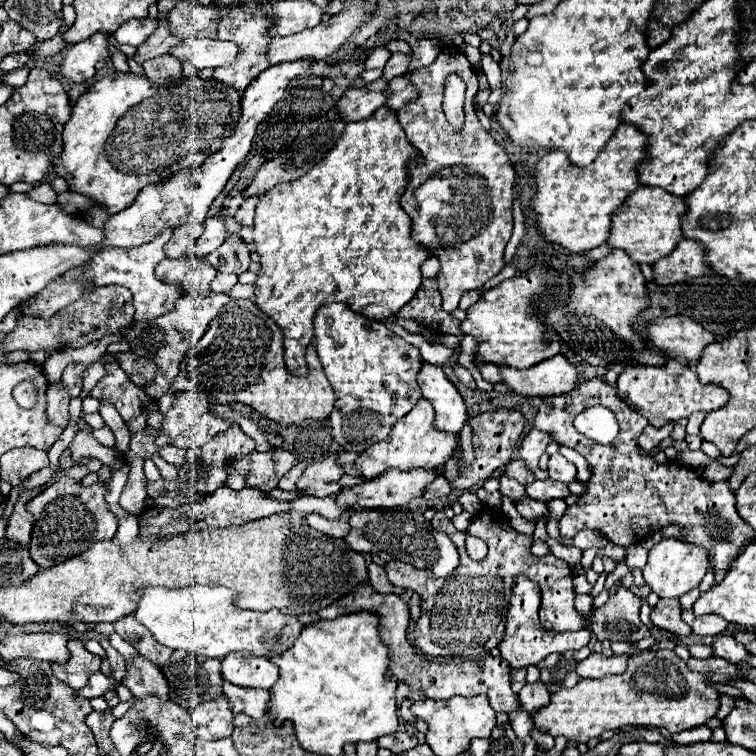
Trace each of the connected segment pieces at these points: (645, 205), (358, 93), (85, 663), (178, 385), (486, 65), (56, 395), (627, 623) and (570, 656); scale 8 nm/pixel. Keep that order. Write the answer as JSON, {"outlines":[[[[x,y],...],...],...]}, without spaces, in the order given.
{"outlines":[[[[640,186],[612,214],[612,230],[608,244],[622,248],[638,264],[654,264],[668,256],[682,236],[682,212],[686,212],[686,196],[674,196],[658,186]]],[[[364,86],[360,88],[348,88],[344,96],[338,100],[340,116],[346,122],[356,122],[368,118],[372,112],[376,112],[380,106],[386,104],[388,96],[392,96],[386,90],[368,90]]],[[[70,640],[68,650],[70,650],[68,664],[52,664],[52,670],[62,682],[66,682],[74,690],[78,690],[78,688],[86,686],[88,676],[92,672],[100,670],[102,658],[90,654],[84,646],[84,640]]],[[[230,300],[220,310],[220,314],[210,322],[210,328],[206,330],[202,340],[198,340],[198,344],[188,350],[186,362],[184,362],[184,366],[180,366],[180,374],[174,380],[170,390],[182,392],[182,390],[194,388],[194,390],[204,392],[210,402],[218,402],[218,404],[242,402],[242,404],[248,404],[254,410],[258,410],[262,416],[280,422],[282,426],[300,424],[310,418],[322,420],[322,418],[330,416],[330,412],[334,408],[334,390],[324,376],[324,370],[316,356],[314,344],[310,344],[306,350],[306,362],[308,362],[308,376],[302,376],[302,378],[292,376],[284,364],[282,328],[278,330],[274,320],[270,320],[270,316],[266,316],[252,300]]],[[[484,54],[484,58],[482,58],[482,70],[484,70],[484,74],[486,74],[488,84],[490,84],[492,90],[496,90],[496,88],[502,86],[502,80],[500,80],[500,66],[498,66],[488,54]]],[[[52,384],[48,388],[48,404],[46,404],[46,414],[48,414],[48,420],[52,424],[58,424],[60,428],[66,428],[68,422],[70,422],[70,416],[68,416],[68,402],[70,402],[70,396],[64,388]]],[[[620,588],[602,608],[594,612],[592,632],[598,640],[610,642],[638,642],[648,636],[650,632],[640,620],[640,598],[634,592]]],[[[574,652],[548,656],[546,660],[542,660],[542,664],[538,664],[538,668],[542,672],[540,680],[548,686],[548,690],[552,694],[564,686],[570,688],[580,680],[576,674],[576,664],[578,662],[574,660]]]]}

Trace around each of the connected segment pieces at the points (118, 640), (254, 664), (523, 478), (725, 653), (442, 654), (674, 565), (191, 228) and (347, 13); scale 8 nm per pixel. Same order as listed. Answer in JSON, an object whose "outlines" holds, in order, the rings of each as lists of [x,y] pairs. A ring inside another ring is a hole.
{"outlines":[[[[117,633],[111,634],[109,638],[112,646],[122,654],[125,661],[138,654],[136,649],[130,643],[123,640]]],[[[232,652],[222,660],[224,680],[248,688],[272,688],[278,680],[278,666],[268,658]]],[[[522,458],[512,460],[512,462],[506,466],[504,472],[506,472],[510,478],[514,478],[514,480],[518,480],[518,482],[522,482],[522,484],[532,484],[532,482],[536,480],[534,472],[530,472],[530,470],[526,468],[526,464],[522,464]]],[[[724,634],[716,636],[714,642],[712,642],[712,648],[714,648],[716,656],[720,656],[720,658],[724,658],[728,662],[734,662],[734,664],[748,658],[746,648],[742,644],[738,644],[732,636],[724,636]]],[[[436,512],[432,518],[432,528],[444,532],[460,552],[460,566],[448,578],[436,578],[430,568],[412,568],[412,564],[402,564],[400,560],[390,560],[386,564],[388,580],[394,586],[410,588],[422,598],[422,616],[414,628],[416,646],[432,658],[472,658],[488,654],[502,640],[506,626],[506,612],[510,604],[512,584],[518,576],[528,576],[538,584],[542,592],[540,620],[546,630],[570,632],[584,628],[584,616],[574,606],[574,586],[572,568],[556,558],[552,552],[538,558],[532,554],[532,536],[516,532],[510,526],[500,526],[494,522],[490,512],[480,512],[472,520],[466,532],[454,528],[454,524]],[[466,536],[476,536],[488,544],[488,554],[482,560],[472,560],[466,556]]],[[[662,538],[648,552],[648,564],[644,566],[644,580],[660,598],[678,598],[702,582],[708,566],[710,558],[706,558],[704,548],[686,544],[680,538]]],[[[184,224],[184,226],[178,226],[178,230],[174,232],[174,236],[170,238],[170,242],[164,246],[166,250],[166,256],[168,258],[180,258],[186,254],[186,248],[190,242],[194,242],[202,232],[198,228],[198,224]]],[[[348,6],[346,10],[342,10],[340,14],[330,16],[328,22],[320,22],[318,26],[306,30],[306,32],[298,32],[292,36],[282,36],[282,38],[274,38],[268,46],[268,58],[270,64],[280,64],[280,62],[290,62],[290,60],[300,60],[300,58],[310,58],[310,60],[320,60],[326,56],[332,56],[362,24],[366,24],[370,18],[374,16],[374,12],[360,12],[360,6]]]]}

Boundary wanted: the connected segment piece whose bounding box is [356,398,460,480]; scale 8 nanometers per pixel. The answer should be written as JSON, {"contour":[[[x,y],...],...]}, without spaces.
{"contour":[[[420,398],[418,404],[402,418],[396,422],[392,432],[384,442],[372,444],[366,452],[362,452],[356,460],[356,468],[360,470],[360,476],[370,480],[386,472],[388,468],[398,468],[398,470],[412,470],[412,468],[438,468],[442,466],[452,454],[454,448],[458,448],[460,440],[458,436],[450,436],[450,432],[438,432],[434,428],[434,408],[426,404],[426,398]]]}

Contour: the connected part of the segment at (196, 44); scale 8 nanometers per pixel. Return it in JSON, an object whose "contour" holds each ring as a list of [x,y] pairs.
{"contour":[[[188,38],[180,46],[172,48],[170,54],[174,54],[180,60],[184,58],[192,62],[198,70],[202,70],[206,66],[218,68],[222,64],[230,64],[230,60],[238,56],[238,46],[222,40],[210,40],[210,38],[204,38],[204,40]]]}

